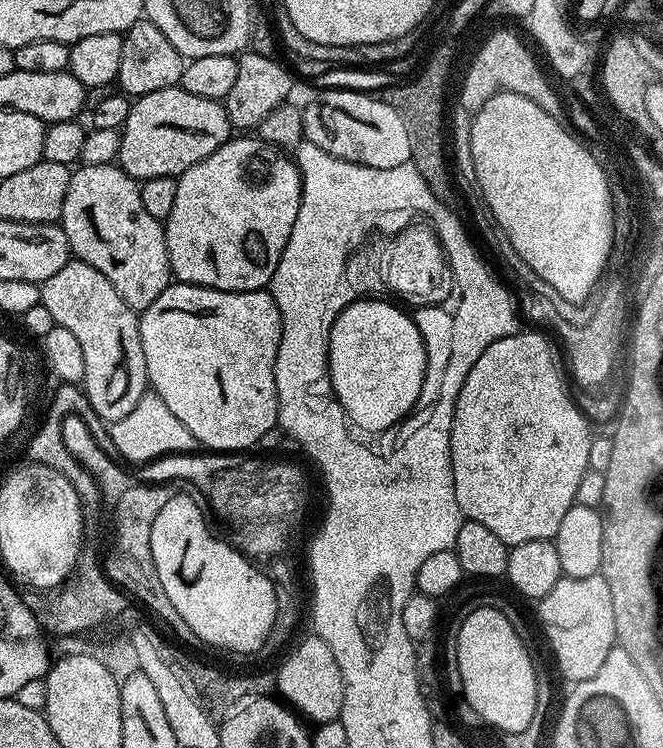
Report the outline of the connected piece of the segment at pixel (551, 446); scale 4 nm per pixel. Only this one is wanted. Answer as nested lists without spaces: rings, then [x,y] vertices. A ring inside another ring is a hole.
[[[521,330],[512,336],[498,338],[486,350],[482,350],[482,358],[474,362],[474,370],[466,374],[466,382],[462,382],[462,390],[458,394],[458,402],[454,410],[454,422],[450,434],[450,458],[452,459],[452,473],[454,474],[454,498],[458,498],[460,514],[464,520],[479,522],[486,526],[502,542],[509,546],[522,542],[534,542],[535,540],[552,540],[558,534],[558,526],[562,526],[562,517],[566,510],[570,510],[576,503],[578,484],[582,474],[589,470],[588,459],[590,458],[590,442],[594,432],[590,427],[590,421],[581,409],[577,401],[568,397],[568,388],[560,377],[560,368],[556,365],[556,356],[552,353],[552,344],[540,332],[527,332]]]

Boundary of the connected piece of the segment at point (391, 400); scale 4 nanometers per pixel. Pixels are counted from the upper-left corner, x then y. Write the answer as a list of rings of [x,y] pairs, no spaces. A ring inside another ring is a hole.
[[[359,300],[336,316],[328,344],[328,370],[331,386],[353,427],[389,431],[409,415],[421,393],[427,361],[415,319],[393,304]]]

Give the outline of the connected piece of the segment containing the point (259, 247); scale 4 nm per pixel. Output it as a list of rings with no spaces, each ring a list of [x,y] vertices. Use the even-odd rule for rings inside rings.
[[[240,134],[229,138],[221,148],[214,150],[214,154],[210,154],[210,158],[202,158],[202,162],[190,166],[190,170],[179,176],[176,185],[178,195],[168,219],[163,221],[173,277],[181,284],[197,284],[223,292],[267,289],[282,258],[282,250],[286,250],[286,242],[290,242],[294,218],[298,218],[304,182],[295,159],[255,135]]]

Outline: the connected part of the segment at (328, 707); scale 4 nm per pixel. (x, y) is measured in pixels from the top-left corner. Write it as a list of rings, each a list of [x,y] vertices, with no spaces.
[[[315,634],[309,636],[309,640],[302,641],[285,658],[280,673],[275,673],[274,684],[278,692],[281,692],[279,695],[301,717],[307,718],[309,716],[312,722],[325,724],[340,718],[342,702],[344,701],[342,670],[338,670],[338,662],[334,662],[334,654],[330,654],[330,646],[326,642],[322,642],[320,637]]]

